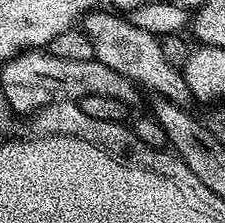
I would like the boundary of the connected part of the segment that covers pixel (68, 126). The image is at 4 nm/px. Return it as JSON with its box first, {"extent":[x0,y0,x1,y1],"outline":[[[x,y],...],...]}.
{"extent":[34,99,188,179],"outline":[[[56,99],[47,103],[42,110],[35,114],[34,120],[36,120],[36,131],[39,136],[80,138],[84,142],[94,143],[95,146],[117,159],[132,157],[136,163],[152,165],[154,169],[162,171],[166,175],[178,177],[178,179],[180,179],[180,169],[187,169],[188,167],[171,150],[152,148],[139,141],[138,137],[134,135],[131,126],[128,126],[125,122],[101,122],[99,119],[93,119],[90,115],[83,114],[80,105],[72,99]]]}

